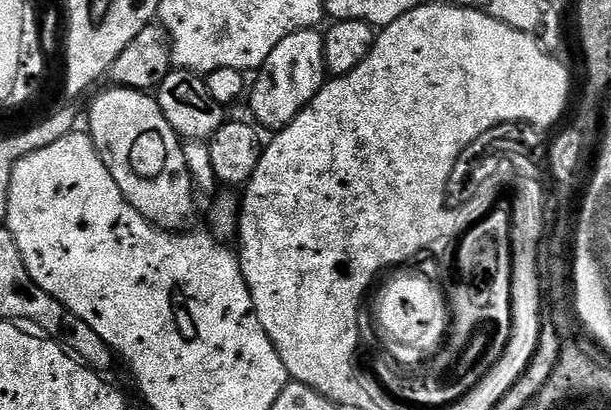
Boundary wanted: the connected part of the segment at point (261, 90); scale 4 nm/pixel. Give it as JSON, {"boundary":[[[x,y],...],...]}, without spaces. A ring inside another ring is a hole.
{"boundary":[[[305,28],[296,34],[288,34],[272,54],[257,69],[254,89],[249,89],[250,112],[263,131],[273,134],[285,129],[316,98],[326,83],[328,73],[324,58],[323,33],[314,28]]]}

